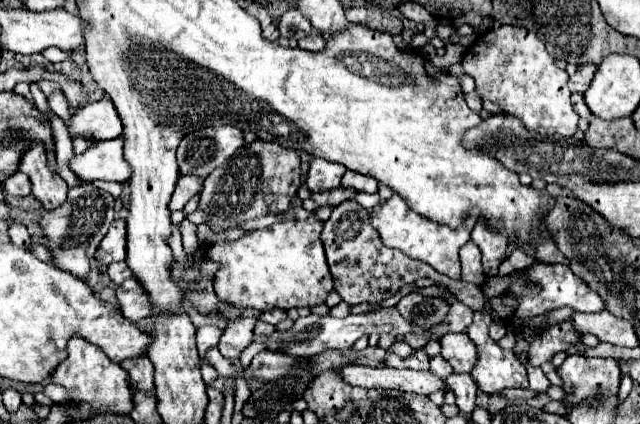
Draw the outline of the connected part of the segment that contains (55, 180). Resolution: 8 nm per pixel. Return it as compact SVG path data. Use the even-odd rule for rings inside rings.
M32 142L32 146L22 154L18 170L32 180L32 194L44 208L56 208L66 200L68 184L48 168L46 150L40 142Z

